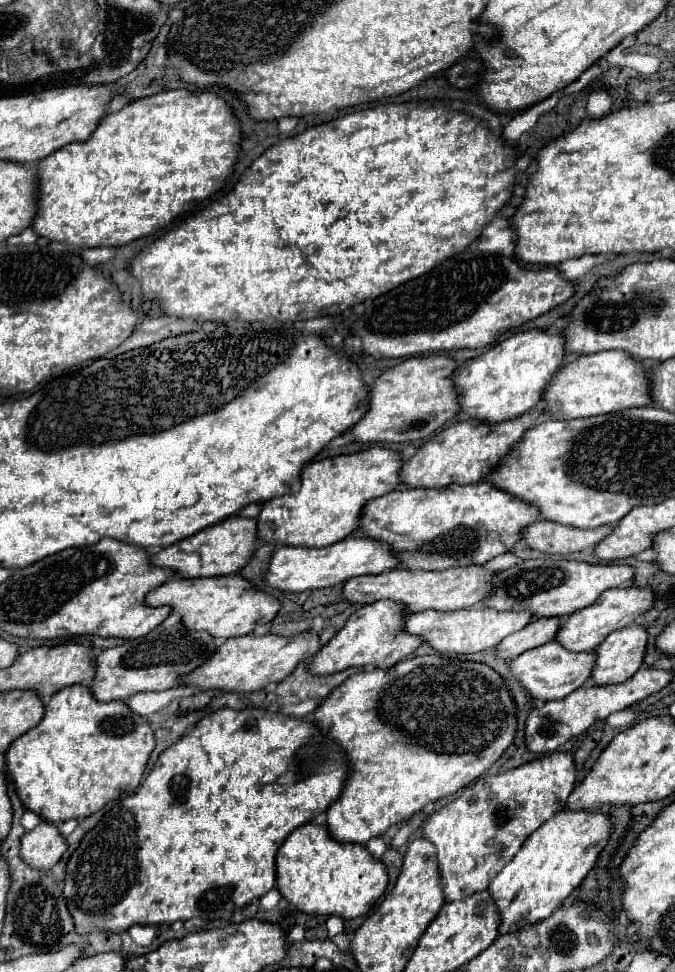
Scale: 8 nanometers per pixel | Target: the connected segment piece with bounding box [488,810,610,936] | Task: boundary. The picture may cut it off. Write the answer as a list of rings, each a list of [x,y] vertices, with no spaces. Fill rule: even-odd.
[[[602,810],[564,812],[544,822],[512,858],[510,864],[490,882],[490,898],[502,918],[498,934],[512,934],[528,924],[546,920],[550,912],[562,906],[566,898],[580,886],[598,854],[606,846],[610,820]]]

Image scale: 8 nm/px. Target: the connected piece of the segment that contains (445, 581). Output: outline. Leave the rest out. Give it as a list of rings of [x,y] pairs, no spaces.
[[[484,566],[452,568],[444,572],[408,572],[408,570],[388,570],[376,576],[356,576],[348,580],[342,588],[342,600],[350,604],[374,604],[382,598],[398,602],[404,614],[416,614],[424,610],[454,612],[480,604],[486,594],[490,594],[492,574]]]

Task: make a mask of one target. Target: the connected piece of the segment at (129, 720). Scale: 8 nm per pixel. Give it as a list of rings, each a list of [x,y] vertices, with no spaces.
[[[74,684],[54,694],[46,704],[42,722],[16,738],[16,742],[6,750],[6,772],[12,778],[16,794],[26,810],[36,812],[42,820],[52,824],[70,818],[80,820],[98,812],[122,792],[136,790],[154,746],[156,740],[150,724],[142,716],[134,714],[122,700],[98,702],[86,684]]]

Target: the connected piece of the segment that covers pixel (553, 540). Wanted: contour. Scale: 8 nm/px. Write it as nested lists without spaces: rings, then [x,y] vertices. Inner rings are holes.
[[[538,520],[522,530],[522,542],[526,542],[528,548],[546,554],[570,554],[596,546],[608,534],[610,534],[608,526],[580,530],[556,522]]]

